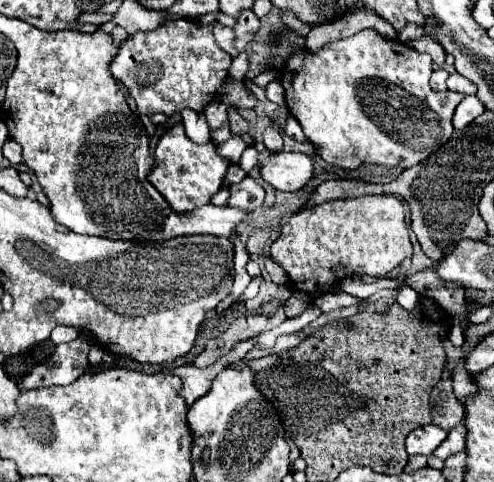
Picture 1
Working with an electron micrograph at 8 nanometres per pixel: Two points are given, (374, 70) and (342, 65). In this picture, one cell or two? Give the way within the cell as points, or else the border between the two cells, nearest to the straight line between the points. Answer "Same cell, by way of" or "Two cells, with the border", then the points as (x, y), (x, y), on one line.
Same cell, by way of (356, 74)

